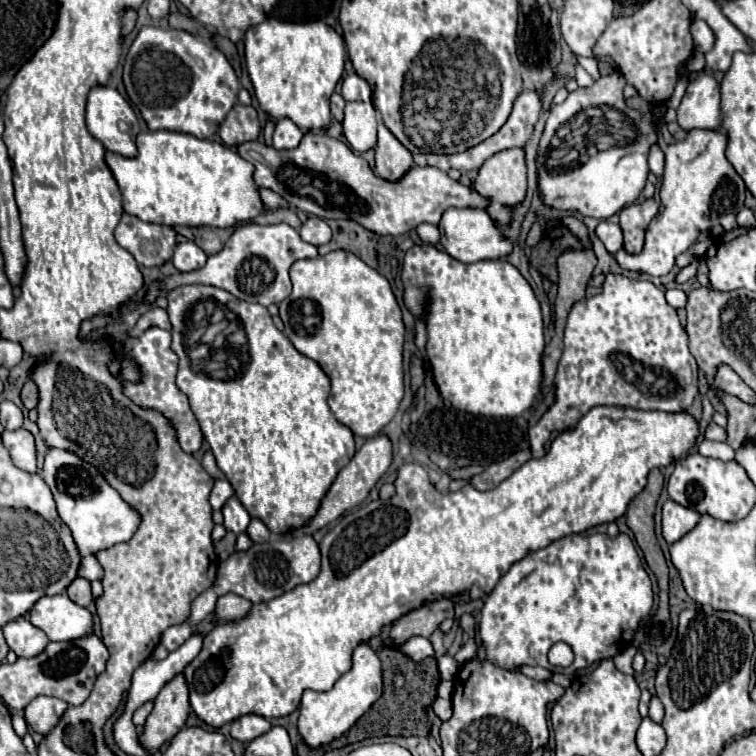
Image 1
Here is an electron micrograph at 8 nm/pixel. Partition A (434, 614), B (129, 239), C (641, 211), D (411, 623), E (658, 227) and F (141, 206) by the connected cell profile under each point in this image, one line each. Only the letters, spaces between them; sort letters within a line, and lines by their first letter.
A D
B
C
E
F

